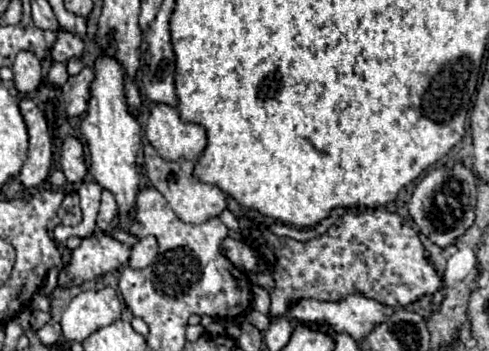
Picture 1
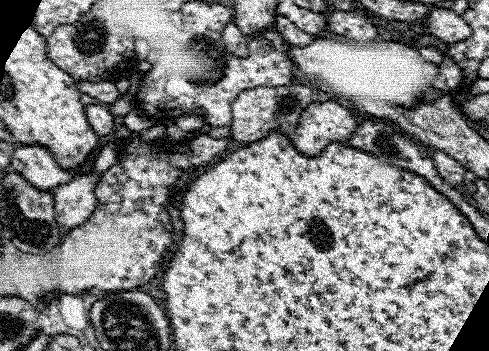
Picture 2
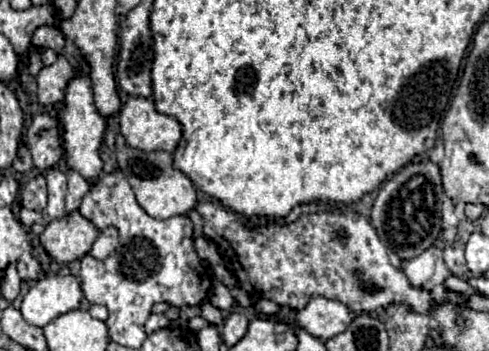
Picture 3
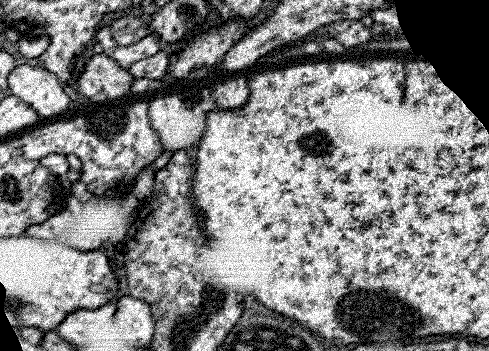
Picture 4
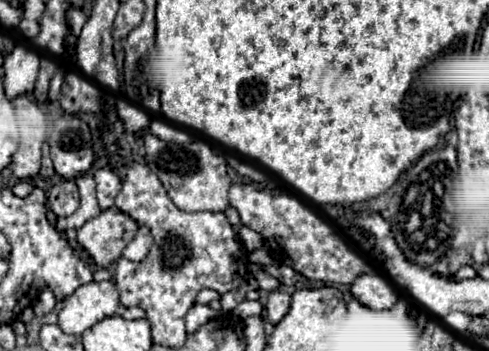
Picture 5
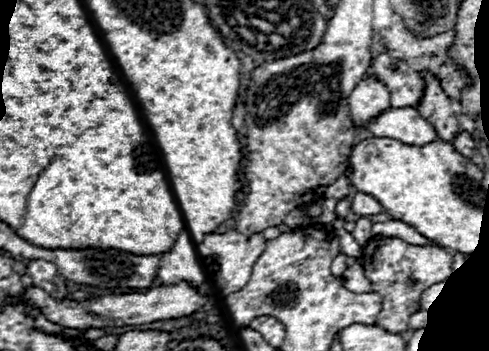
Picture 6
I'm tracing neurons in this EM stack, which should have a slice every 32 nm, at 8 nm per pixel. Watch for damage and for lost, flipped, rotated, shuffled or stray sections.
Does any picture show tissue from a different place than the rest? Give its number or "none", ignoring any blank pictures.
none

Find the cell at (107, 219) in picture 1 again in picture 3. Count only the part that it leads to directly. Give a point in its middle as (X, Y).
(77, 187)

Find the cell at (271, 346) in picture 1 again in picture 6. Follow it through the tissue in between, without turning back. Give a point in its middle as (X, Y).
(364, 204)

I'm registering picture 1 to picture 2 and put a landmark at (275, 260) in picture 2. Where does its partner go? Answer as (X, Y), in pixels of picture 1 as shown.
(315, 112)

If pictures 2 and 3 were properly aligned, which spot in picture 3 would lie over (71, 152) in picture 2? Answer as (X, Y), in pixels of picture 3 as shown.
(277, 342)

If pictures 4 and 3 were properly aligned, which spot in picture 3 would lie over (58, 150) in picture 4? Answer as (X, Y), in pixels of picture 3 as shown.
(146, 315)

